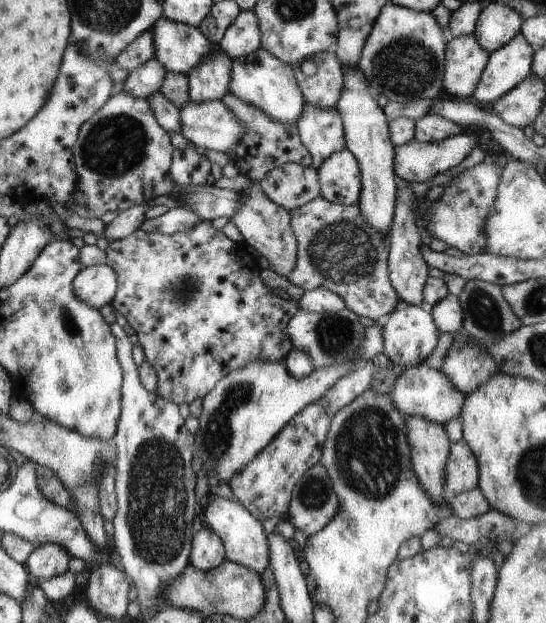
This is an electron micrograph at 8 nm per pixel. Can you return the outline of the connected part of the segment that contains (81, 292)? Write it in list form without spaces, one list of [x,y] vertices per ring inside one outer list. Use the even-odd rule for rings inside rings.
[[[109,265],[86,266],[75,275],[71,287],[77,299],[85,301],[90,307],[101,308],[113,300],[117,277]]]

